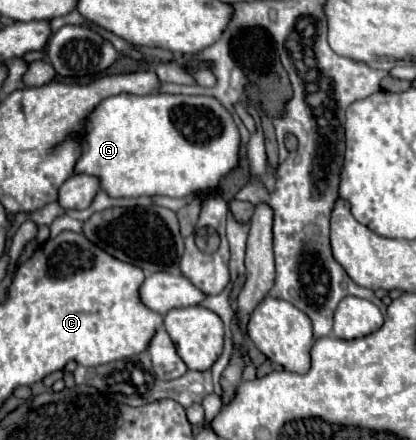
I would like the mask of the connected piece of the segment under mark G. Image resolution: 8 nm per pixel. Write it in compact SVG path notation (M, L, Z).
M120 93L102 101L86 123L88 137L76 163L76 173L100 177L102 189L110 197L168 195L186 197L198 191L214 191L222 177L238 167L240 131L232 113L214 97L206 95L132 95Z

